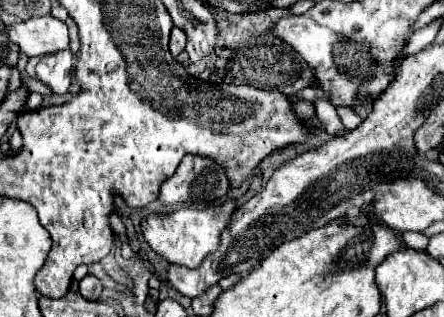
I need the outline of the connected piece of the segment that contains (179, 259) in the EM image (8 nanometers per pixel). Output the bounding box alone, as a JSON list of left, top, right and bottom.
[142,202,234,268]

